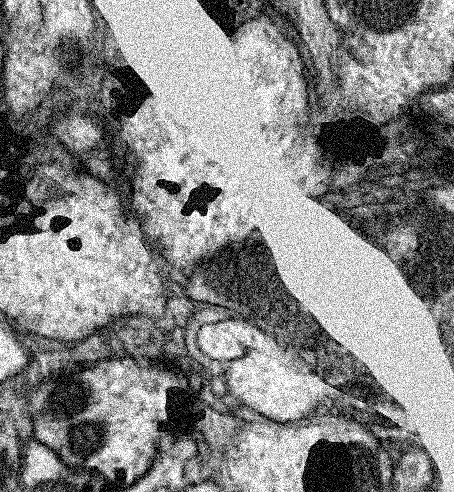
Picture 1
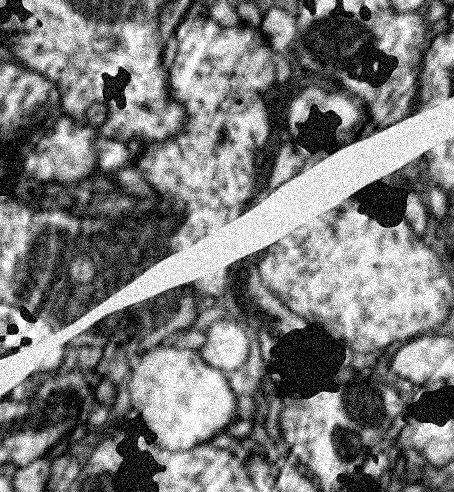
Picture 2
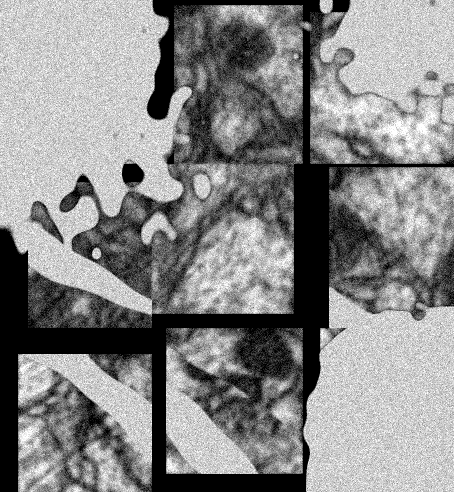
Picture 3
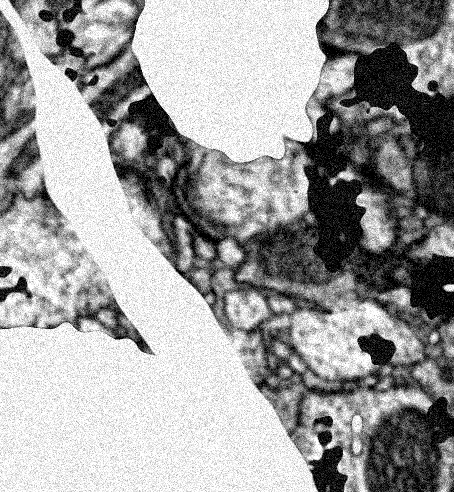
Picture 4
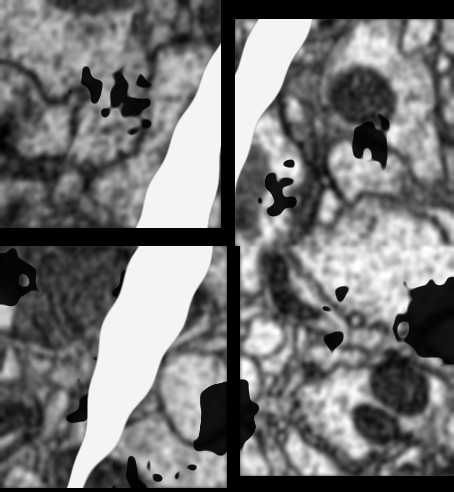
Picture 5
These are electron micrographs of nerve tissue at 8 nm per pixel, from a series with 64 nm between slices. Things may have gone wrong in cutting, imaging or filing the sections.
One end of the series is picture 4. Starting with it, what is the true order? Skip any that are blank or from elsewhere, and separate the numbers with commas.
4, 1, 3, 2, 5

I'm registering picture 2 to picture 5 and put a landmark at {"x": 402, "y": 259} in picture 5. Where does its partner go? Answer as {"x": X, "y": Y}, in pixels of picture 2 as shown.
{"x": 363, "y": 281}

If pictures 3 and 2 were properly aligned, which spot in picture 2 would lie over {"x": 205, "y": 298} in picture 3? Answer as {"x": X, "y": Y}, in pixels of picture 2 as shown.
{"x": 198, "y": 110}

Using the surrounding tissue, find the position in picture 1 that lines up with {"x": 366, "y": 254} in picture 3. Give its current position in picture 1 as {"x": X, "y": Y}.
{"x": 206, "y": 282}

